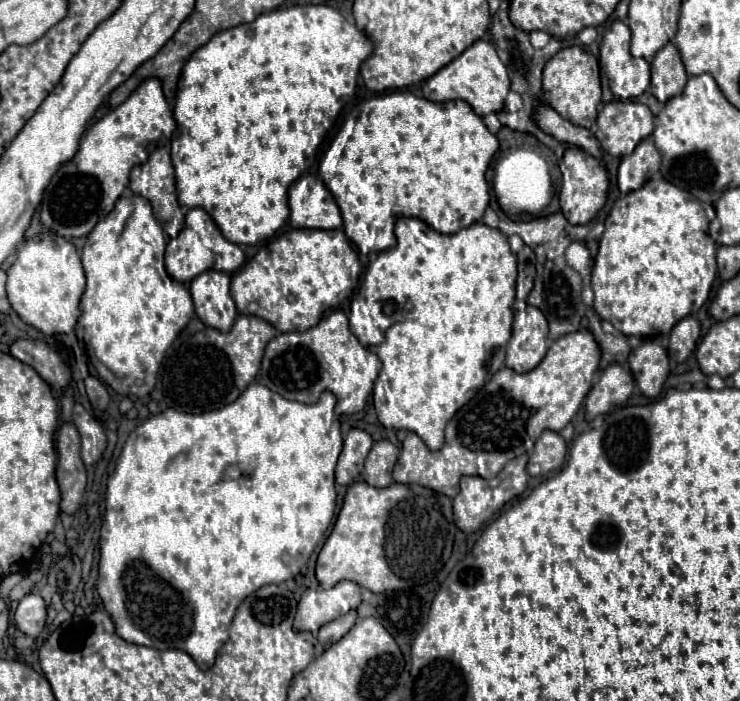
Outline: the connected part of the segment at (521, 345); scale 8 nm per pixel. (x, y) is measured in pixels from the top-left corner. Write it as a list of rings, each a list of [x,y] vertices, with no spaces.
[[[527,305],[523,311],[517,311],[505,365],[517,373],[527,373],[539,365],[547,353],[547,333],[547,319],[539,309]]]

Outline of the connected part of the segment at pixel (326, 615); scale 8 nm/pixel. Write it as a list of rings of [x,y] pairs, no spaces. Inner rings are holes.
[[[341,581],[331,589],[307,589],[301,595],[293,627],[297,631],[317,633],[321,625],[341,617],[351,609],[357,609],[359,605],[361,587],[353,581]]]

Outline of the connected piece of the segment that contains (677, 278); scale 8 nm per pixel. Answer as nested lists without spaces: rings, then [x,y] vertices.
[[[651,179],[641,189],[631,191],[625,197],[617,199],[615,205],[613,205],[613,209],[611,209],[611,213],[605,219],[605,231],[603,231],[603,235],[599,239],[599,253],[595,257],[595,265],[593,265],[593,271],[591,271],[591,287],[593,287],[593,293],[595,293],[595,311],[597,311],[597,315],[601,319],[607,319],[607,321],[619,321],[623,335],[627,335],[627,337],[633,335],[633,337],[643,339],[643,337],[669,335],[671,329],[673,329],[673,325],[677,321],[681,321],[687,315],[697,313],[699,307],[707,301],[709,291],[711,291],[713,281],[715,281],[715,275],[717,275],[717,261],[715,261],[717,245],[709,237],[708,233],[709,222],[715,217],[715,214],[715,208],[712,204],[699,201],[697,197],[693,197],[691,193],[687,193],[685,189],[679,189],[679,187],[671,185],[665,179]]]

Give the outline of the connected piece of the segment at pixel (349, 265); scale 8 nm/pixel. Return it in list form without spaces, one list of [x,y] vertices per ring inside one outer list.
[[[289,229],[259,249],[259,253],[231,277],[231,295],[235,297],[237,311],[243,315],[261,317],[279,331],[307,331],[319,323],[327,309],[341,305],[355,291],[359,275],[361,263],[357,251],[343,229]]]

